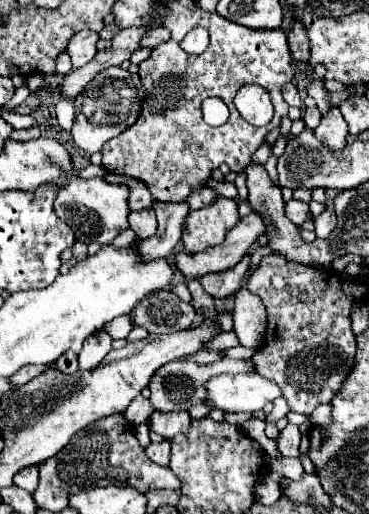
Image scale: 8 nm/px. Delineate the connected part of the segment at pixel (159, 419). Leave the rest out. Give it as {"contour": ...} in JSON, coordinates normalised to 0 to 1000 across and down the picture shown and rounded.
{"contour":[[[417,802],[401,817],[407,840],[423,840],[450,856],[466,856],[466,848],[488,840],[509,840],[509,825],[515,825],[509,802]]]}

